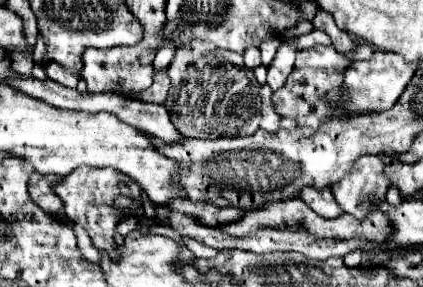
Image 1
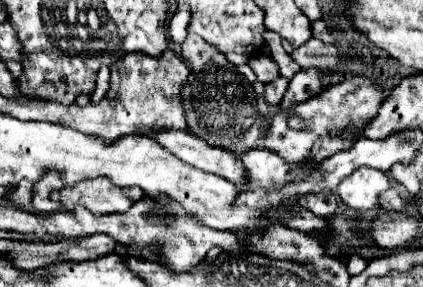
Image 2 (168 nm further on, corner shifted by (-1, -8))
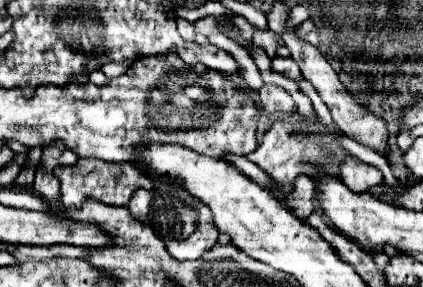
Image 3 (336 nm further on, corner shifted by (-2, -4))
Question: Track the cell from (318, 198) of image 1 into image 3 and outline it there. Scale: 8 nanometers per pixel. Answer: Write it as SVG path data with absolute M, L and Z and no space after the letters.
M298 176L294 180L294 188L286 196L288 210L298 218L308 218L316 206L316 190L310 176Z

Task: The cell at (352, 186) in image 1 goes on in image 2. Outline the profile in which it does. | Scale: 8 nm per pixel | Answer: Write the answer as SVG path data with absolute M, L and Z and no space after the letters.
M361 166L341 180L337 192L349 208L373 210L377 208L379 194L385 192L389 186L389 178L383 170Z

